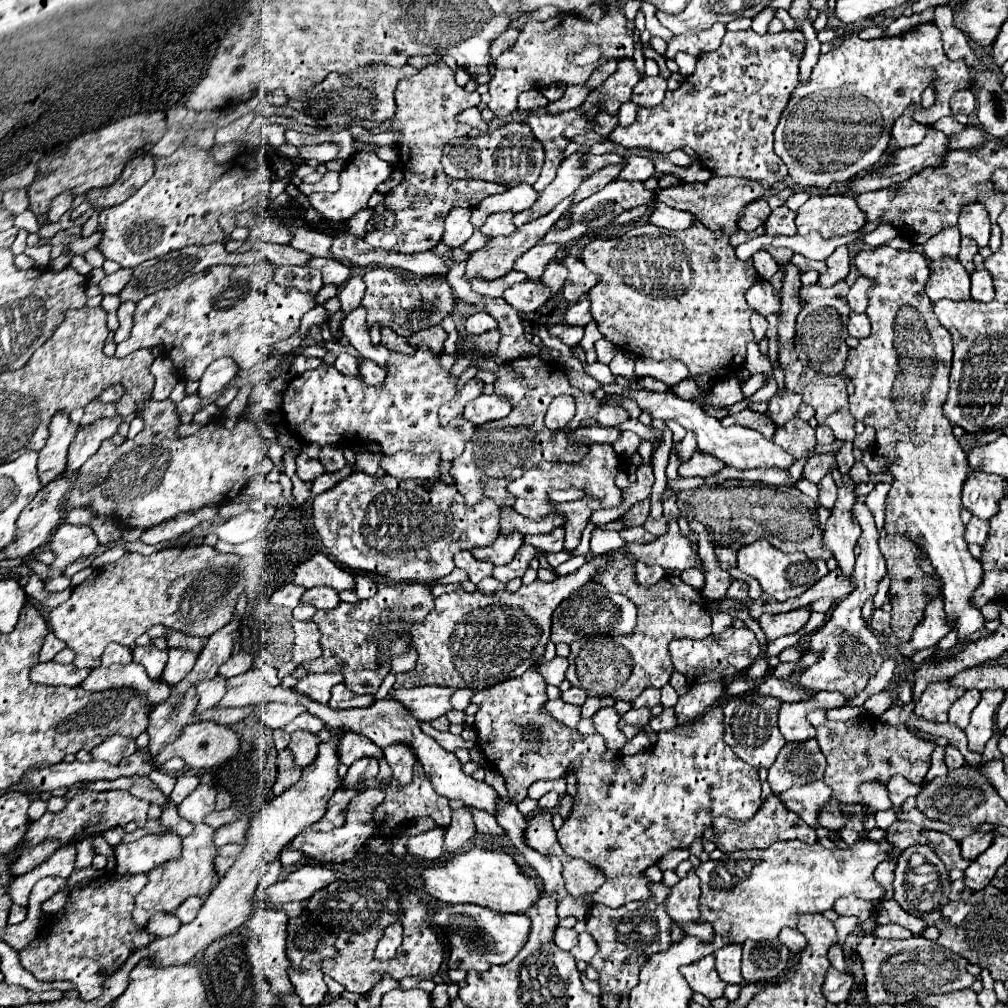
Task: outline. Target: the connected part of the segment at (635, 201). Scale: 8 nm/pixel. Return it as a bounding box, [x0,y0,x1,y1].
[557,182,659,228]

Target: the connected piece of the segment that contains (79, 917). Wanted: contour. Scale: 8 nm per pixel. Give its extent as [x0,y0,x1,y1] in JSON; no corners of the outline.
[19,872,153,1000]

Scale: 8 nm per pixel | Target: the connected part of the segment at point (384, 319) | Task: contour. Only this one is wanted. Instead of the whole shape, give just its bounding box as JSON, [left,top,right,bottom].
[361,268,457,336]

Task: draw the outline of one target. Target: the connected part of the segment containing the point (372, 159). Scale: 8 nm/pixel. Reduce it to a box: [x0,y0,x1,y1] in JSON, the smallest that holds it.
[309,152,391,222]

